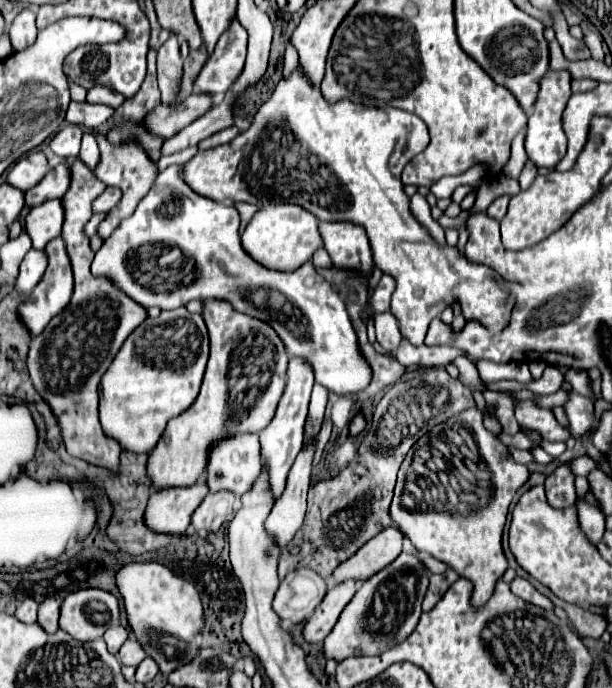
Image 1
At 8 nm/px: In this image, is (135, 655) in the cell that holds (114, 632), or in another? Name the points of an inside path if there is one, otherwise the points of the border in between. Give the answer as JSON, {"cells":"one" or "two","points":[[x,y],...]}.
{"cells":"two","points":[[116,656],[119,654],[120,648],[128,641],[128,638],[130,638],[131,635]]}

